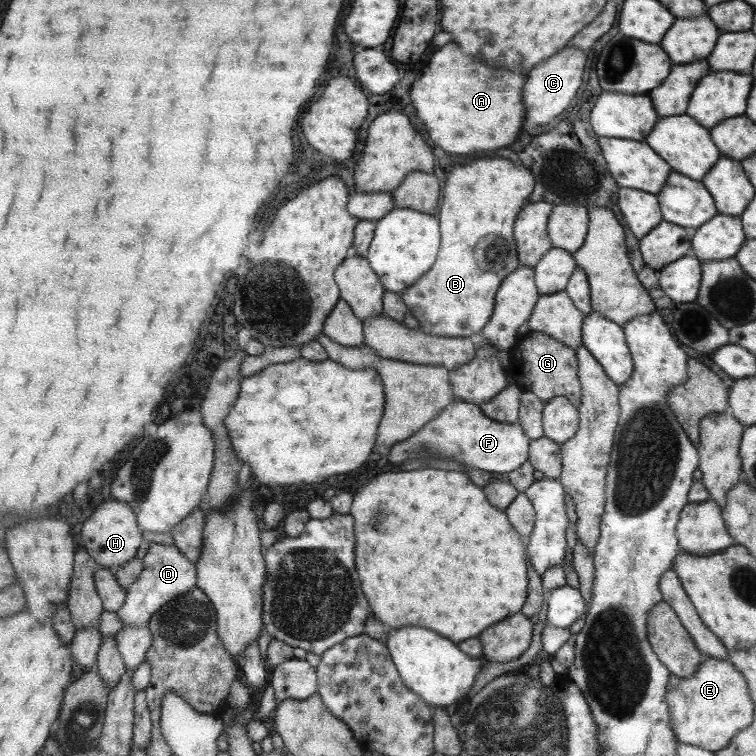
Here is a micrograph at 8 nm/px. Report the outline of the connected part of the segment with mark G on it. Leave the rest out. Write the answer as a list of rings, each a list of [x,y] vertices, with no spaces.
[[[529,331],[514,349],[509,350],[508,380],[514,380],[523,392],[532,392],[547,403],[554,397],[566,397],[578,408],[582,406],[583,384],[579,378],[578,356],[572,347],[553,339],[551,335]]]

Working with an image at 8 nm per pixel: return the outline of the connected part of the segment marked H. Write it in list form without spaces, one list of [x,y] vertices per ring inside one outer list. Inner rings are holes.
[[[116,499],[101,503],[83,526],[82,545],[100,567],[115,569],[126,564],[136,556],[142,544],[142,528],[138,523],[138,515],[128,503]]]

